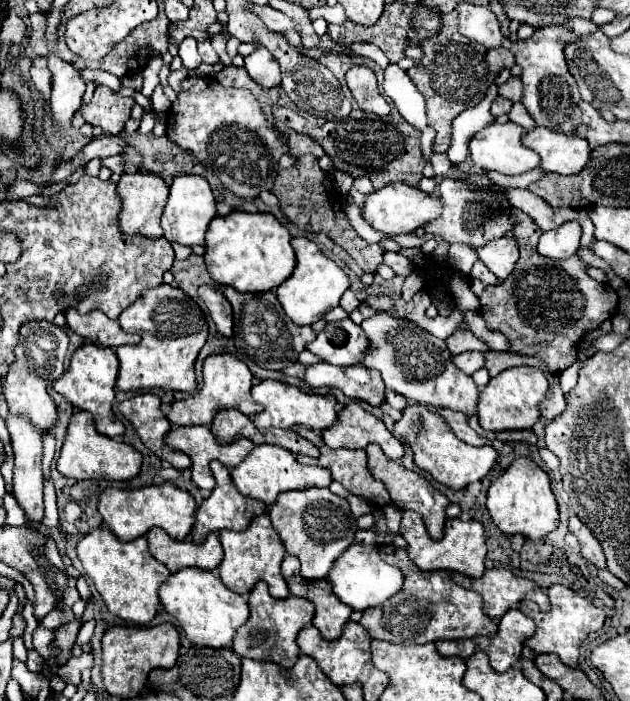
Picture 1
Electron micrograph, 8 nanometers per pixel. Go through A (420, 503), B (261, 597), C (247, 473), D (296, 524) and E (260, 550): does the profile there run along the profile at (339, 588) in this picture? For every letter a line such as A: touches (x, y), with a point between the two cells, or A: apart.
A: apart
B: apart
C: apart
D: touches (338, 558)
E: apart

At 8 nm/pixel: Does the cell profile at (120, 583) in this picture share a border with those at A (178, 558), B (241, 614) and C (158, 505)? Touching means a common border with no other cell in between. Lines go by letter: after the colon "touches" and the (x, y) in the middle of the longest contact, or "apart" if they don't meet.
A: touches (155, 557)
B: touches (159, 589)
C: touches (121, 539)

